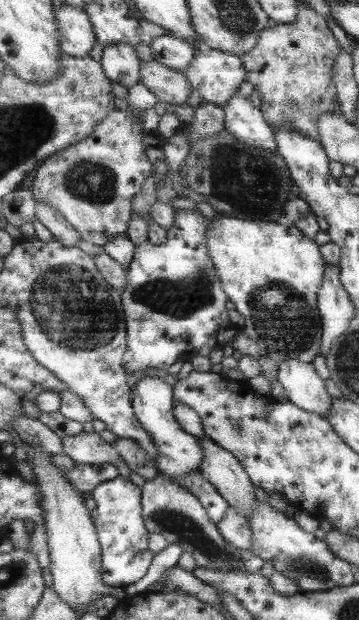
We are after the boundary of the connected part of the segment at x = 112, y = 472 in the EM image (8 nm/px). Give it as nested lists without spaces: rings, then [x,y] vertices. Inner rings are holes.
[[[80,464],[65,473],[65,477],[71,485],[79,492],[92,492],[100,484],[108,482],[113,478],[120,477],[117,464],[92,465]]]

